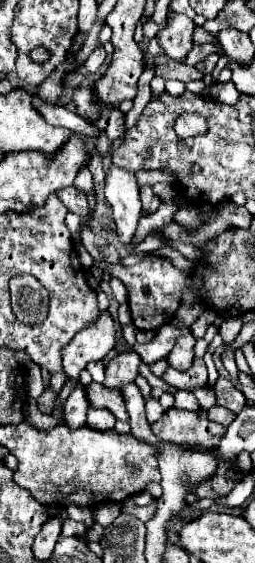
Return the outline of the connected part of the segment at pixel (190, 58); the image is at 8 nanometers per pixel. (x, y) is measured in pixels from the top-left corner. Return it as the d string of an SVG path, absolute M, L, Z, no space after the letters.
M205 43L205 45L195 45L189 53L187 53L187 59L181 63L181 65L197 65L203 57L207 57L209 53L215 53L217 49L211 45L211 43Z

